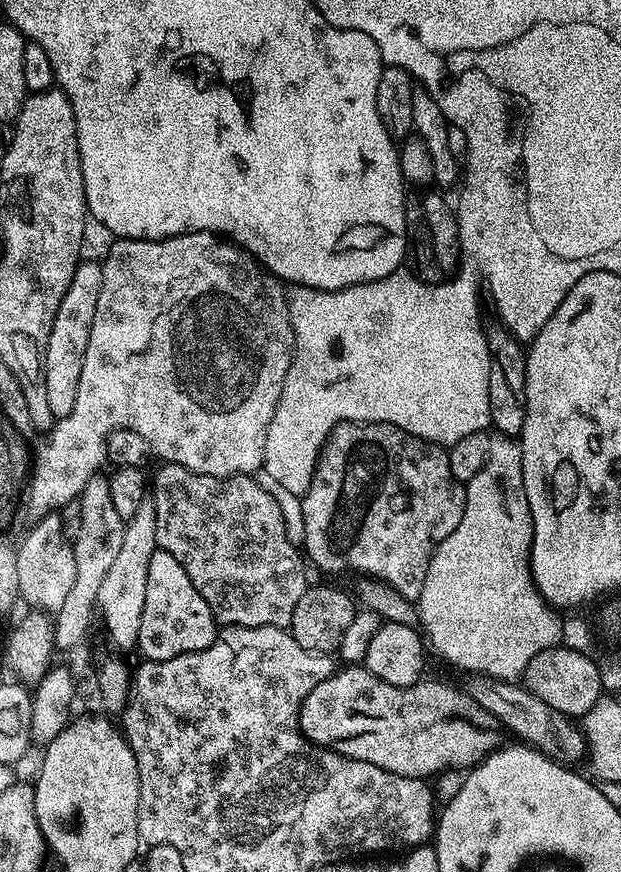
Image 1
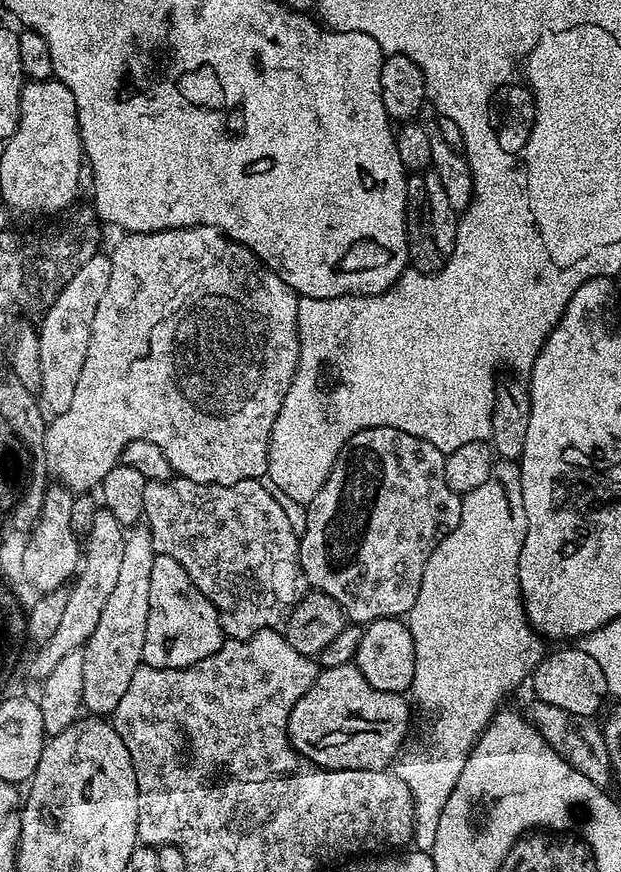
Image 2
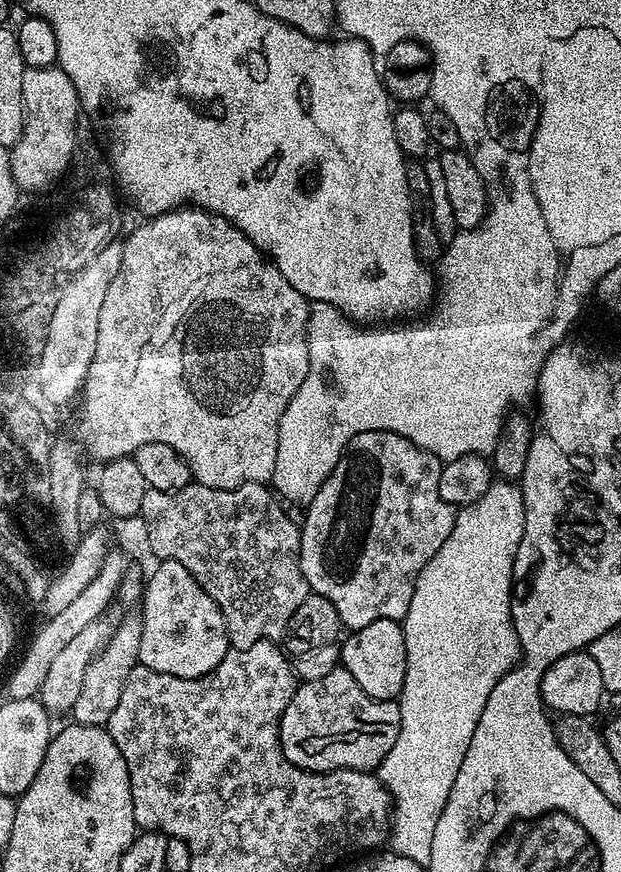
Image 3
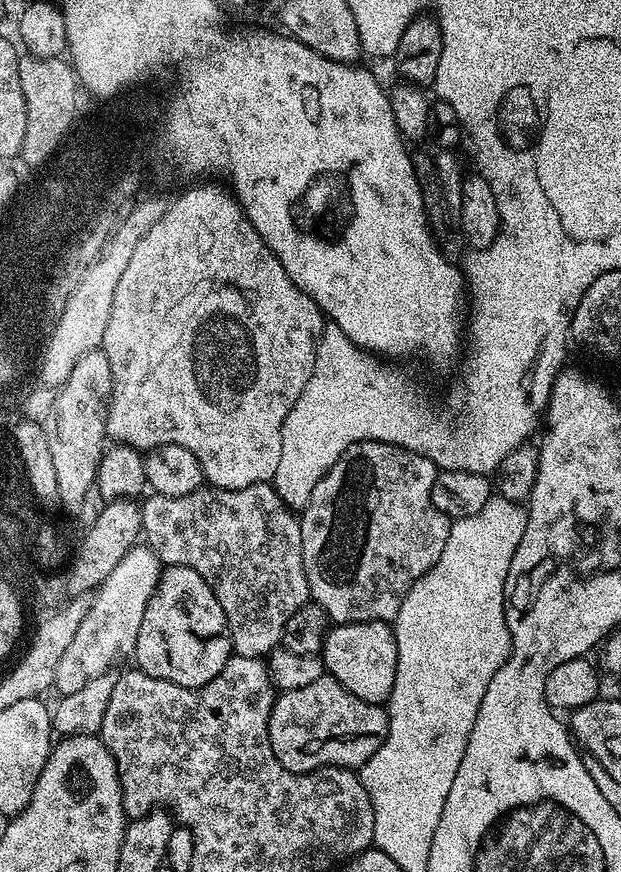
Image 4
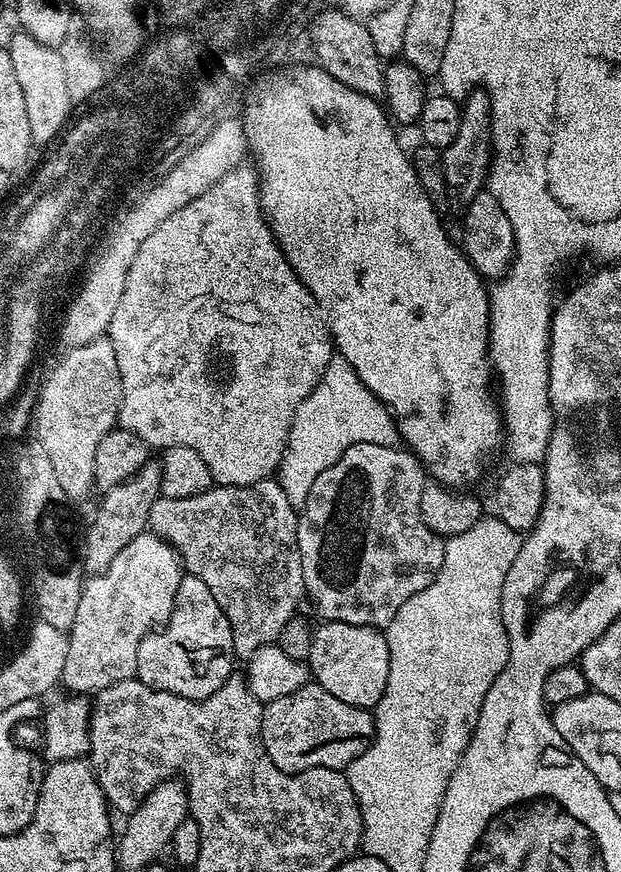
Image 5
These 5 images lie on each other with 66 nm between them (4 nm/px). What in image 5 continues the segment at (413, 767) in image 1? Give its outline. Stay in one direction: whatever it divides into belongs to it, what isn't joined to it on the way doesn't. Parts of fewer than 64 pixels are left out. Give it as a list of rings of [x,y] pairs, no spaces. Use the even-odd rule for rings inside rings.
[[[315,682],[264,704],[262,742],[270,762],[283,772],[305,772],[308,768],[347,769],[349,762],[368,749],[376,734],[373,713],[334,698]]]

